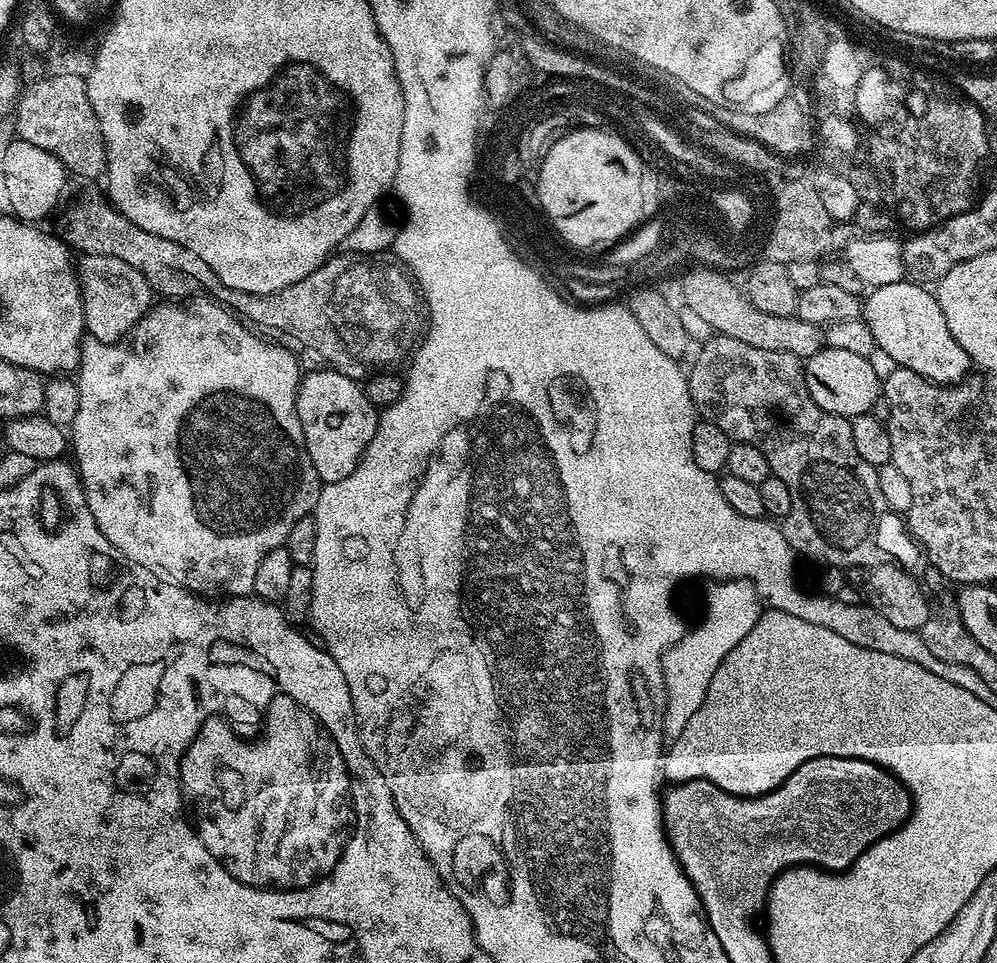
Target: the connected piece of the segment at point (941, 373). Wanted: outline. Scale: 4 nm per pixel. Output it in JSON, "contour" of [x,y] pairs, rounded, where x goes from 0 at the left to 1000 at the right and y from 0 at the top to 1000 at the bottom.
{"contour":[[[906,291],[876,300],[865,316],[865,330],[873,339],[880,360],[890,366],[902,381],[917,384],[940,399],[962,398],[972,387],[975,377],[971,369],[953,347],[949,339],[948,327],[941,318],[938,306],[924,294]]]}

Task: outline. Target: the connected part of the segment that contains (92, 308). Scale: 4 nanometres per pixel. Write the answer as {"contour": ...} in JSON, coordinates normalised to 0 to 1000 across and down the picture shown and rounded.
{"contour":[[[83,264],[79,269],[75,275],[76,290],[80,292],[87,348],[93,353],[115,357],[153,319],[152,298],[134,276],[122,272],[122,268],[110,268],[110,264]]]}

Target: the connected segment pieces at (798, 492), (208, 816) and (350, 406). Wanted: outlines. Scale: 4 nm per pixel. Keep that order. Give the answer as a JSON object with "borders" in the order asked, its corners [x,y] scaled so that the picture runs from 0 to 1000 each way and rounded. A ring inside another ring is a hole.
{"borders":[[[[714,347],[709,353],[705,354],[701,358],[702,367],[698,370],[698,375],[694,378],[694,383],[689,383],[688,389],[690,393],[690,408],[694,410],[694,422],[695,425],[700,429],[701,435],[714,436],[726,448],[735,459],[745,459],[752,463],[760,463],[764,467],[764,471],[768,471],[768,480],[772,480],[772,488],[774,493],[784,496],[784,501],[788,501],[788,505],[792,505],[792,534],[787,536],[784,541],[784,551],[788,563],[794,568],[795,574],[807,577],[810,582],[819,582],[819,587],[822,588],[834,588],[836,590],[846,590],[848,592],[854,592],[854,590],[867,590],[866,592],[874,592],[881,586],[900,586],[902,590],[909,590],[912,592],[918,591],[918,586],[925,582],[925,570],[918,561],[915,560],[915,553],[911,551],[908,541],[905,539],[904,533],[896,532],[895,528],[889,521],[889,517],[885,517],[885,505],[881,505],[881,486],[877,483],[873,483],[871,480],[866,479],[864,472],[857,467],[857,455],[853,451],[853,442],[855,441],[854,435],[849,432],[842,432],[841,430],[832,430],[828,426],[824,426],[824,422],[820,422],[816,417],[816,413],[812,413],[812,405],[808,405],[808,397],[806,396],[806,380],[803,371],[797,370],[796,368],[788,368],[784,363],[760,363],[760,359],[752,359],[752,355],[744,355],[740,351],[732,351],[731,349],[724,349],[721,347]],[[826,484],[837,484],[835,488],[843,488],[847,490],[857,503],[859,503],[859,532],[857,532],[857,555],[859,555],[859,561],[855,563],[843,563],[837,559],[835,552],[839,550],[845,550],[845,552],[853,552],[853,534],[849,532],[849,525],[847,521],[832,521],[830,517],[826,521],[818,521],[818,517],[824,519],[824,515],[812,515],[812,503],[808,503],[808,498],[812,494],[818,494],[816,488],[818,486],[826,486]],[[830,525],[830,530],[835,532],[841,532],[843,530],[843,536],[845,536],[845,548],[837,548],[841,546],[843,542],[837,542],[837,538],[832,538],[830,542],[826,542],[826,534],[824,532],[826,528]]],[[[285,713],[275,717],[275,721],[271,721],[265,729],[265,733],[259,733],[259,750],[257,750],[257,756],[253,762],[245,762],[239,758],[239,766],[237,766],[237,760],[235,760],[235,748],[229,744],[229,737],[227,734],[222,733],[221,735],[215,737],[215,741],[203,741],[203,746],[200,747],[197,758],[189,764],[189,769],[184,776],[180,778],[179,787],[176,789],[176,798],[181,802],[181,808],[177,812],[177,818],[181,818],[179,822],[179,833],[185,833],[185,837],[181,839],[181,852],[185,852],[185,858],[190,859],[190,863],[193,869],[196,870],[197,876],[201,876],[204,881],[204,885],[208,886],[212,890],[213,895],[217,893],[220,898],[220,903],[227,903],[243,922],[251,922],[253,926],[258,926],[264,928],[264,930],[295,930],[299,924],[303,927],[312,927],[316,922],[321,920],[327,920],[326,914],[330,913],[332,909],[336,907],[336,903],[342,901],[344,897],[344,891],[348,888],[349,880],[351,880],[353,872],[357,872],[360,868],[359,861],[361,861],[362,850],[363,850],[363,839],[359,837],[359,828],[355,825],[355,807],[353,807],[353,796],[349,793],[349,785],[345,785],[345,777],[341,777],[341,768],[337,768],[337,760],[333,760],[333,756],[329,756],[329,752],[325,749],[321,749],[320,746],[313,740],[312,736],[307,736],[303,733],[302,728],[297,728],[292,717],[286,717]]],[[[313,386],[310,390],[308,387],[297,404],[297,425],[299,438],[303,438],[307,467],[322,504],[351,496],[367,463],[371,463],[379,435],[379,425],[367,413],[364,402],[341,386]]]]}

